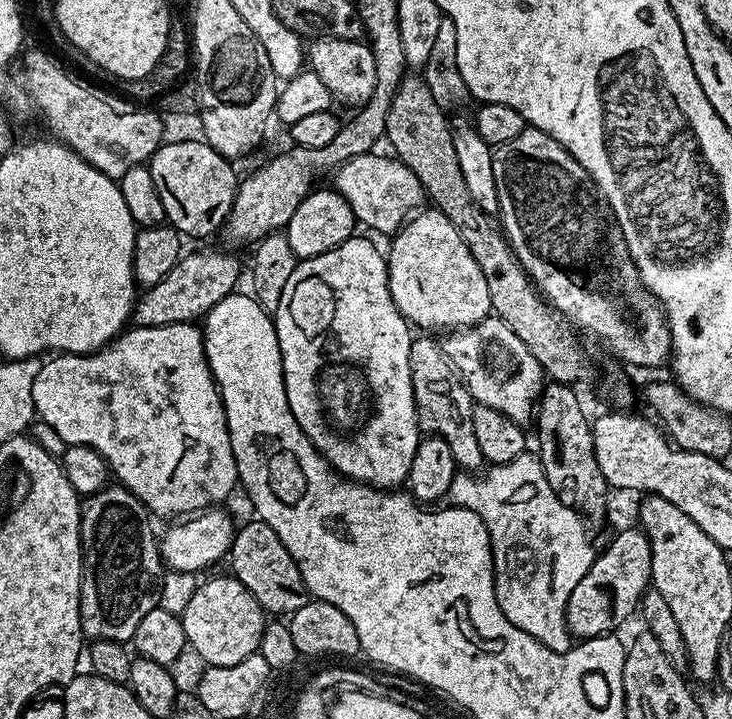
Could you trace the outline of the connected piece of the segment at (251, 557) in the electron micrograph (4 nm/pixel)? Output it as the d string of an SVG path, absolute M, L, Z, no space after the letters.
M252 518L249 524L242 523L235 529L230 559L232 558L231 575L236 577L250 594L264 608L265 613L276 618L288 618L292 613L302 610L309 602L308 587L302 582L302 574L286 546L282 546L282 538L274 534L274 530L265 520Z

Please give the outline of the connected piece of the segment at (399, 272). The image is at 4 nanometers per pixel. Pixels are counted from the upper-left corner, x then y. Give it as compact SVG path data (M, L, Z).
M429 207L429 212L420 210L415 213L401 227L400 231L391 237L392 249L387 249L388 285L396 309L404 315L413 325L425 324L428 328L457 328L463 330L475 326L492 312L490 290L486 286L486 278L468 248L468 243L462 234L442 214L439 208Z

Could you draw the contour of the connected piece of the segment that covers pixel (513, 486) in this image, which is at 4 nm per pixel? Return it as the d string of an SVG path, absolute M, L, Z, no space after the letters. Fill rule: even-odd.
M539 455L519 456L505 464L489 467L483 474L457 474L454 482L450 482L446 500L449 505L474 510L490 534L492 564L496 568L496 597L502 614L506 614L518 630L526 630L526 634L538 638L538 642L550 650L565 652L570 646L566 602L574 586L582 582L586 570L590 570L598 552L592 549L592 540L588 537L590 528L585 517L576 509L563 505L550 488Z

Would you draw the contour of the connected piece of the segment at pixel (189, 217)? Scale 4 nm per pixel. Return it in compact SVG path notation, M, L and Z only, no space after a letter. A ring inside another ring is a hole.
M203 138L197 140L176 140L173 144L161 143L150 161L150 175L155 199L160 199L164 212L168 215L167 223L177 232L188 236L208 236L220 227L224 228L232 212L238 185L238 175L231 168L229 157L218 154Z

